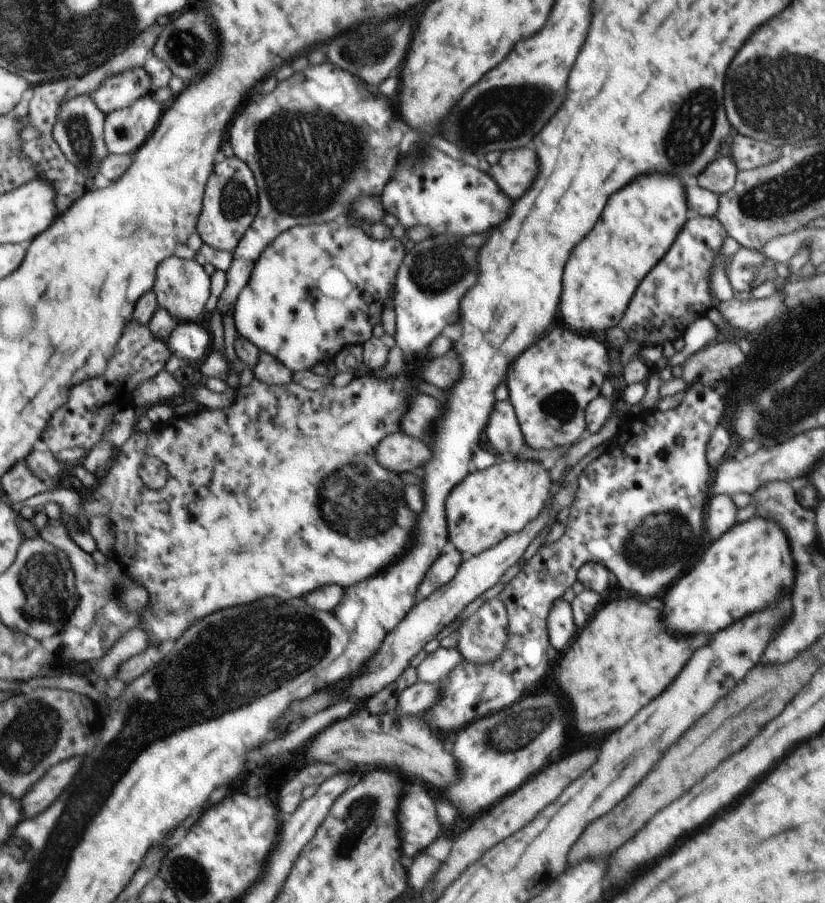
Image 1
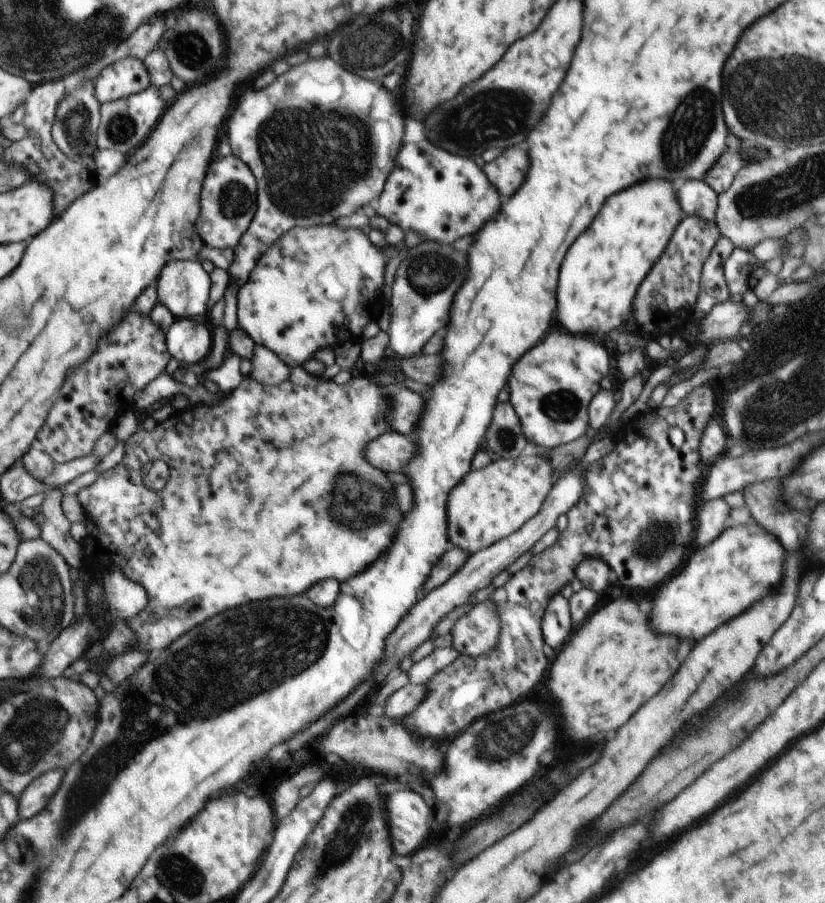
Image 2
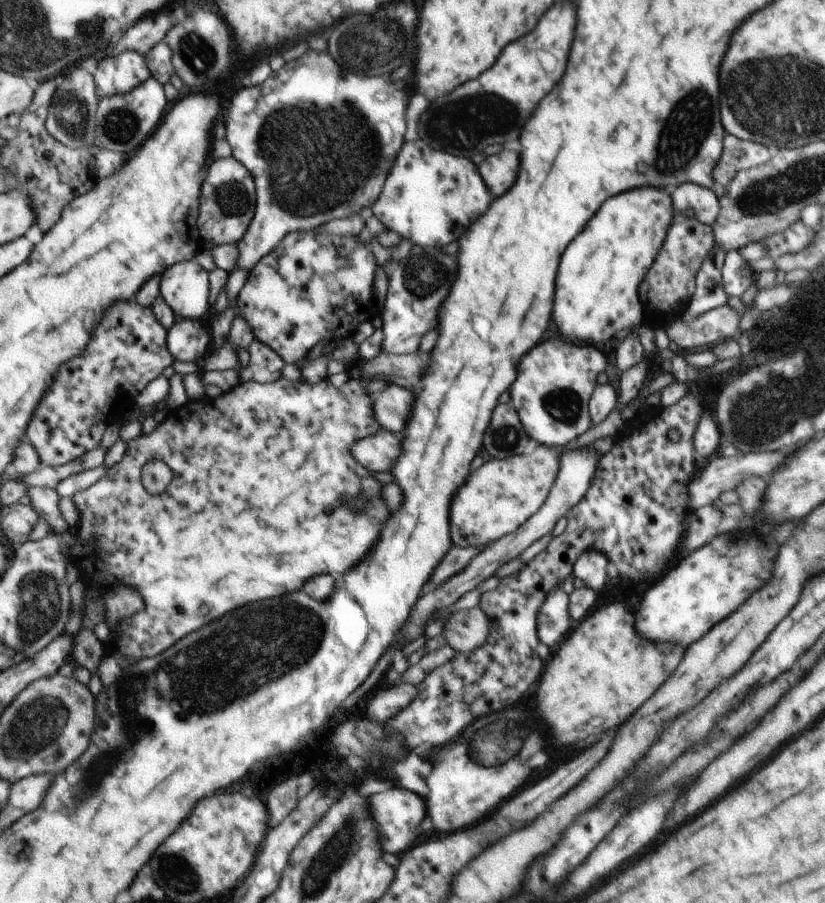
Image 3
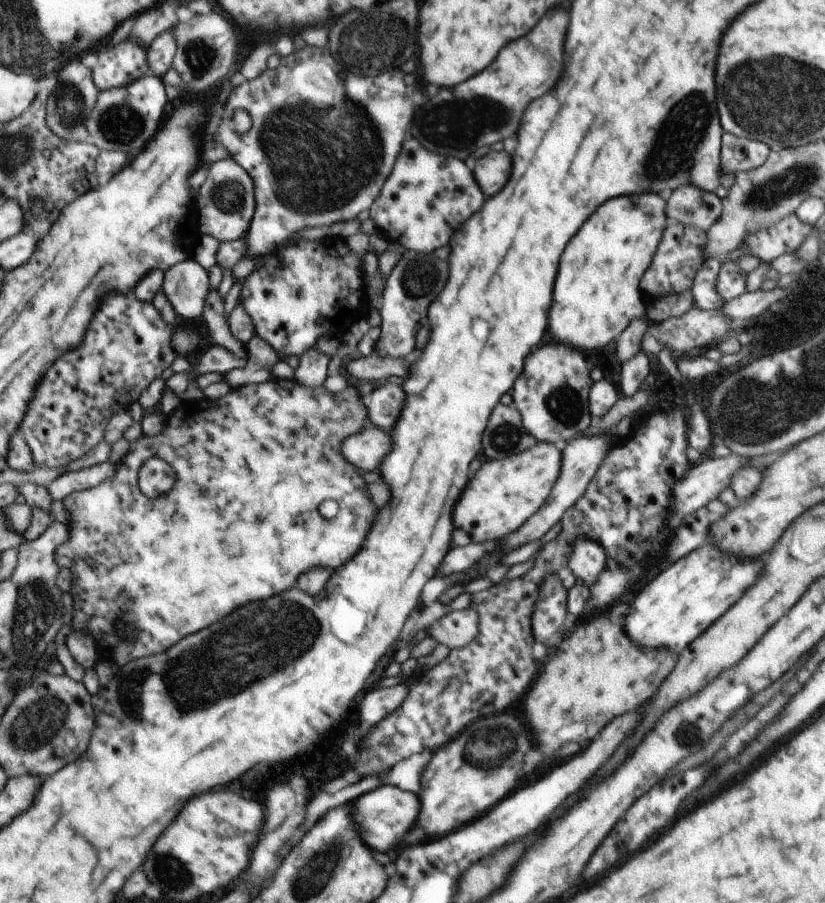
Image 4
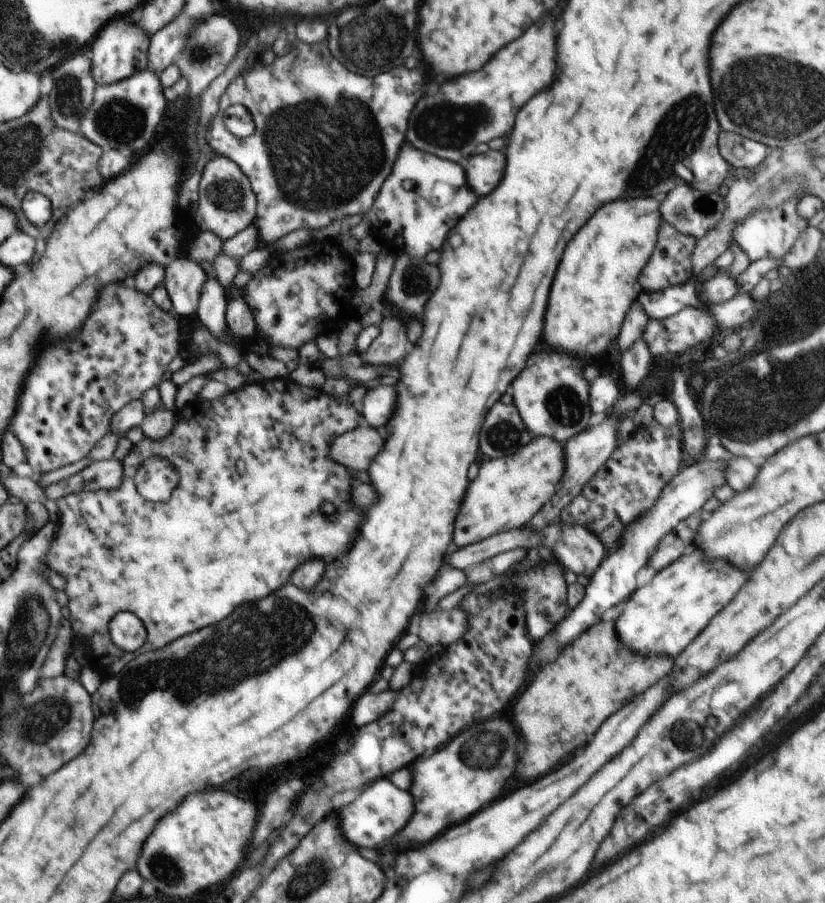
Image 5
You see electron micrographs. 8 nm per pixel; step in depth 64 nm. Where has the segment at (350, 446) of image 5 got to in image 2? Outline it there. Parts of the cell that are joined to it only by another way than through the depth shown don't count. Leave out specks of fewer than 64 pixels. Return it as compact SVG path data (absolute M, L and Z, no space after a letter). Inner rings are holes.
M385 432L367 448L367 460L381 472L399 472L415 452L409 438L411 436L401 436L397 432Z

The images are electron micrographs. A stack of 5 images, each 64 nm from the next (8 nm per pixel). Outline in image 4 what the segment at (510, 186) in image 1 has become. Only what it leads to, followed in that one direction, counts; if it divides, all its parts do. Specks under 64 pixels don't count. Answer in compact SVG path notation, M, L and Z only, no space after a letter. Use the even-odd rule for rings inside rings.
M491 150L475 160L471 172L475 172L475 180L479 180L479 188L483 188L487 196L493 196L507 182L509 154Z

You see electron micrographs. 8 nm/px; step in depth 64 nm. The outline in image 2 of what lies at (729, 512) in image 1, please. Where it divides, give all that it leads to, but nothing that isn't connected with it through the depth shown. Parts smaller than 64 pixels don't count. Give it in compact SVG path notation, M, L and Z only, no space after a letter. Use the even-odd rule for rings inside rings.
M722 497L701 503L697 524L698 535L695 536L697 548L710 544L713 538L723 530L723 522L727 518L727 512L729 512L729 508Z

